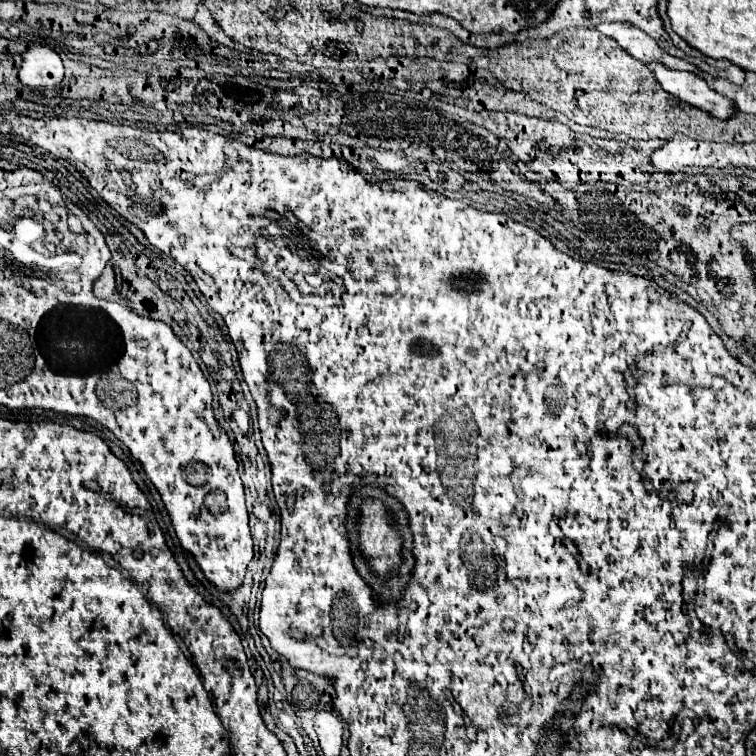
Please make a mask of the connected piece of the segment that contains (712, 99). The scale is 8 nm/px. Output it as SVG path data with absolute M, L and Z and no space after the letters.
M648 62L648 68L654 72L656 82L666 92L680 98L682 102L692 104L704 112L710 112L716 118L730 118L734 114L732 100L728 100L728 98L716 94L712 88L708 88L704 78L700 78L698 74L672 70L660 62Z

